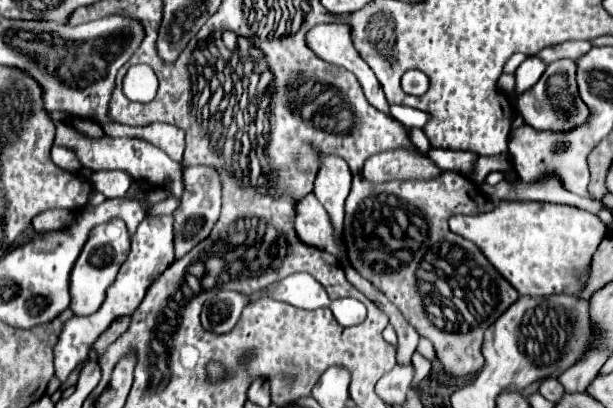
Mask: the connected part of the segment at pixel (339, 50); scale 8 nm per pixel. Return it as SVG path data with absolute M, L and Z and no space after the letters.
M336 23L317 25L307 33L306 42L317 56L356 74L368 102L376 110L388 114L388 102L384 90L376 80L372 68L356 52L349 26Z

